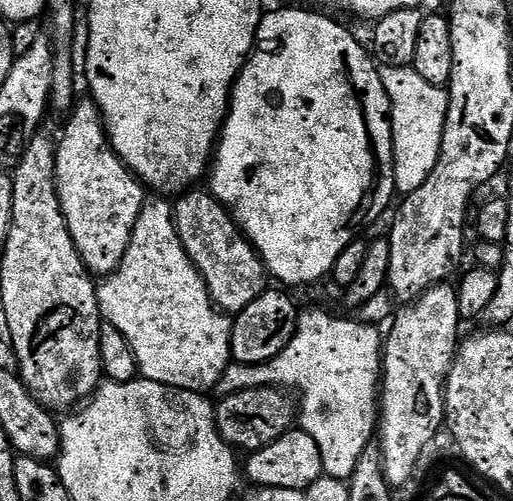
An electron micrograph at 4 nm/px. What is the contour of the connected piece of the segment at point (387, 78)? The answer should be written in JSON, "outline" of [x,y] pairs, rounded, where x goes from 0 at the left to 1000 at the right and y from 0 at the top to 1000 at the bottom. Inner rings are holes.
{"outline":[[[743,132],[739,172],[756,190],[764,212],[764,319],[768,321],[768,361],[782,391],[807,385],[830,369],[830,353],[846,345],[862,297],[865,251],[873,232],[873,182],[864,174],[838,170],[825,154],[815,154],[811,136]]]}

